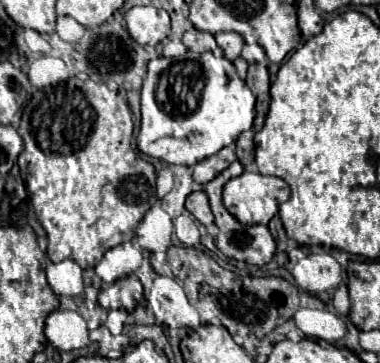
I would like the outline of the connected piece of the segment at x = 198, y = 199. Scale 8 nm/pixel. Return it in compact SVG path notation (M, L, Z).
M196 191L192 193L188 199L186 199L186 209L202 223L202 225L212 225L214 223L214 215L210 211L210 205L208 205L208 197L204 191Z

